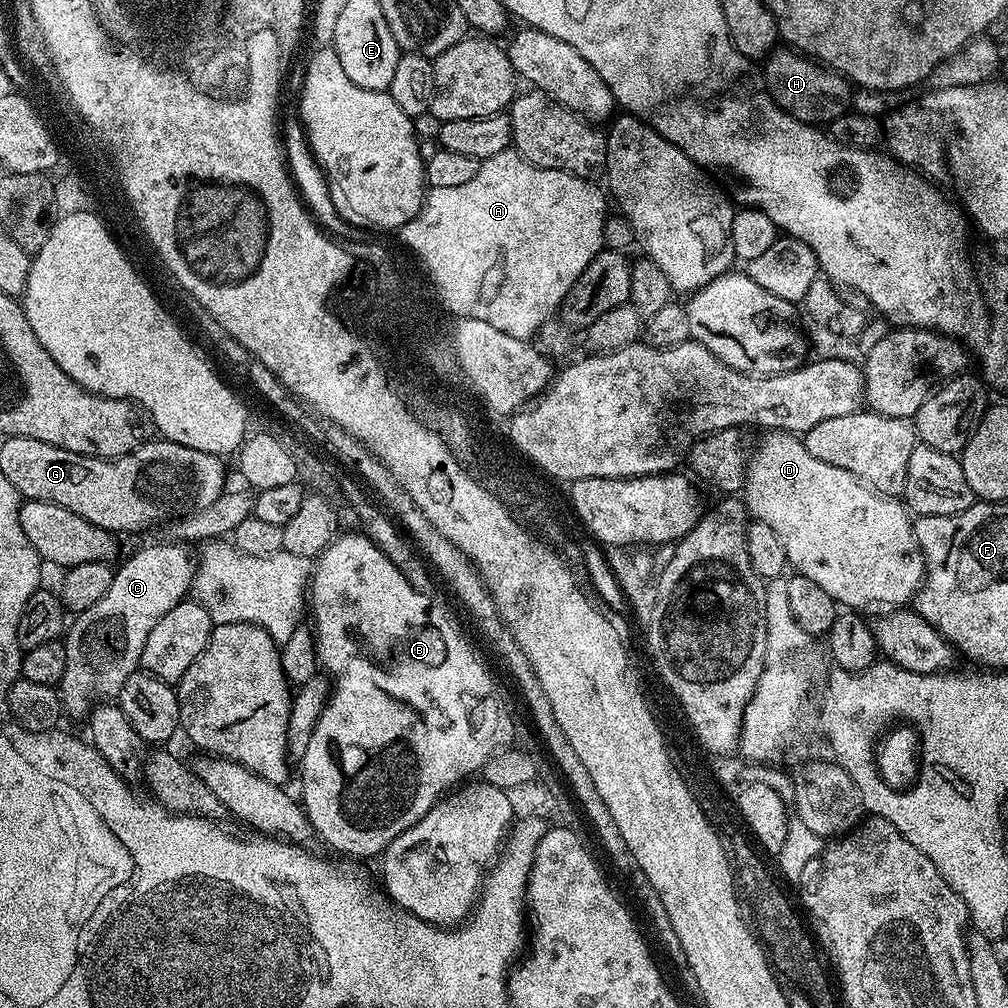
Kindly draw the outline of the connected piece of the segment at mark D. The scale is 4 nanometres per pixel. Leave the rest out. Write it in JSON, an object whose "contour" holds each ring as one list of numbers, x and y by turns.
{"contour":[[768,430,763,433,760,445,751,449,748,458,748,469,744,475,744,486,742,499,744,507,748,509,748,515,752,520,761,520,778,534,778,542,782,542,782,550,786,550,788,564,791,565,799,575,810,578,817,586,822,586,830,598,836,600,837,605,848,610,865,610,871,604,888,604,884,606,904,606,913,599,924,582,924,556,916,546,916,535,912,529,914,520,907,507,895,496,885,496,874,488,869,488,863,480,858,479,854,474,842,470,842,466,830,466,830,462,822,462,822,458,814,458,810,450,806,450,803,439,799,435,782,432,779,430]]}

